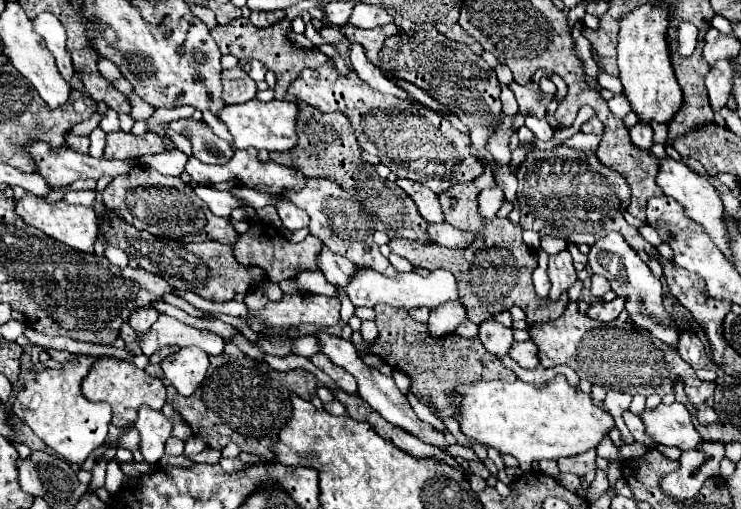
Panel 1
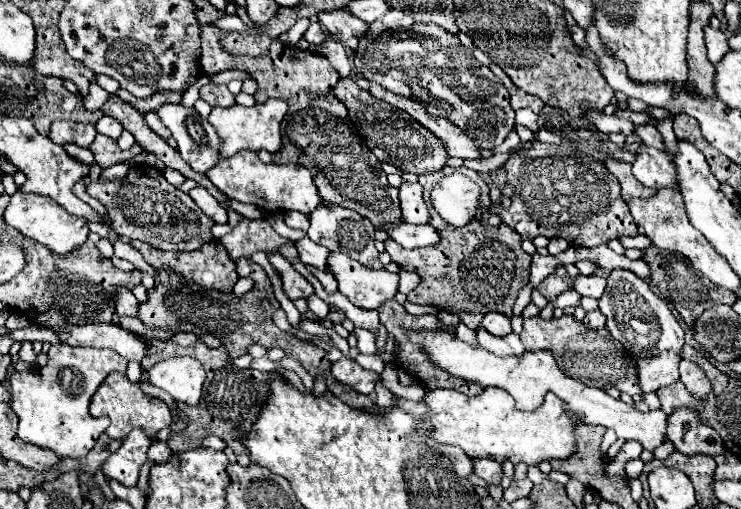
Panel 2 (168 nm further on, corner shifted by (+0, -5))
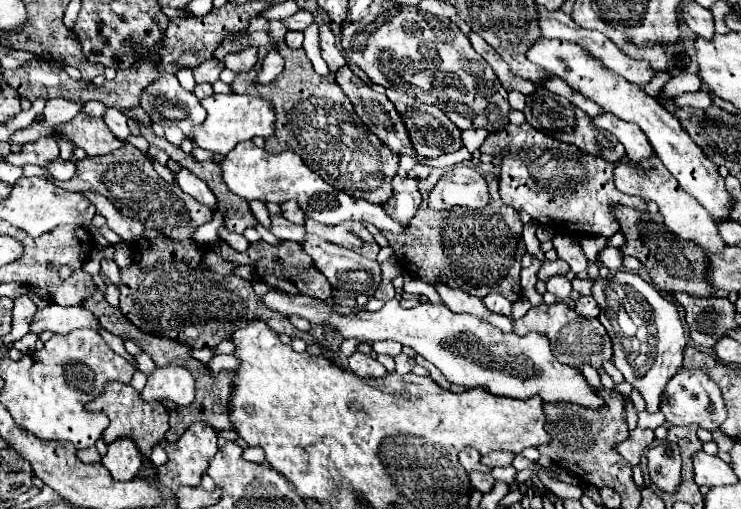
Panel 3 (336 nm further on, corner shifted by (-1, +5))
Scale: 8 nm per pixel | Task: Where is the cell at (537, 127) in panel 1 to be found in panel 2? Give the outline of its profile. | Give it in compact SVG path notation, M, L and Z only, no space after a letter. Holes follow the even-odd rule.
M517 110L515 114L517 114L517 118L515 118L517 124L527 126L529 130L535 130L537 128L537 114L533 110Z

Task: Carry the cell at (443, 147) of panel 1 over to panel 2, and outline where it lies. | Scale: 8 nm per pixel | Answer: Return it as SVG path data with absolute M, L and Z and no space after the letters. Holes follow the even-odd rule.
M341 78L337 82L335 96L347 106L349 118L355 124L357 132L365 138L367 146L381 162L389 162L389 164L403 168L403 170L417 174L417 176L427 174L427 172L437 172L445 166L447 152L445 152L443 144L439 144L439 140L435 140L435 136L431 136L431 132L421 128L403 110L397 110L397 108L377 100L369 92L361 90L351 78Z

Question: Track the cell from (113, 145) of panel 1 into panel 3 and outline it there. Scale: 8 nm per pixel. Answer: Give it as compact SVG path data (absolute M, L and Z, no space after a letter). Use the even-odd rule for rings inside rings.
M86 114L60 124L56 132L68 136L78 148L84 148L88 156L104 156L124 146L124 142L120 142L120 138L116 138L108 126L104 126L102 118L88 118Z

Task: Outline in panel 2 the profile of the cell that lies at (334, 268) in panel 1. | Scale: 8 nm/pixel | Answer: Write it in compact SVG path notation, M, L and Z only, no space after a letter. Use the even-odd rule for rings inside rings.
M307 236L301 238L301 240L297 240L297 242L295 242L295 248L297 248L299 260L301 260L303 264L311 264L311 266L315 266L315 268L323 268L323 270L325 270L325 266L327 266L327 256L329 256L329 250L327 250L327 248L311 242Z

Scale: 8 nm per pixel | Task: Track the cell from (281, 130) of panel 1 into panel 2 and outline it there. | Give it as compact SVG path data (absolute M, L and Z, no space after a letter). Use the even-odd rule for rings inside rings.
M269 98L263 104L255 104L251 108L245 106L231 106L231 108L213 108L209 114L209 124L215 128L217 136L221 138L219 146L219 156L221 158L231 158L239 150L267 150L267 152L277 152L281 148L281 120L287 112L287 104L281 98Z

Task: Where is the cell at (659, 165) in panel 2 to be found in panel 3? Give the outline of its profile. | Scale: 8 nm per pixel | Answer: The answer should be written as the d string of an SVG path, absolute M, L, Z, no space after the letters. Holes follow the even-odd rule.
M602 114L598 118L592 118L592 122L596 126L602 126L606 130L610 130L626 148L626 154L630 160L634 162L644 162L648 158L654 156L654 150L648 142L648 138L644 138L644 132L632 124L632 122L624 122L620 118L616 118L614 114Z

